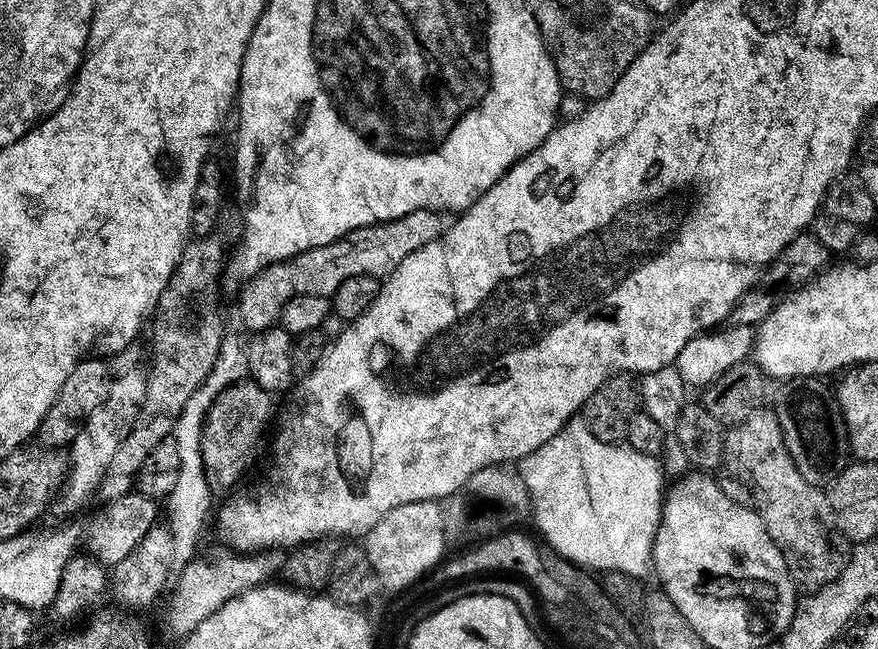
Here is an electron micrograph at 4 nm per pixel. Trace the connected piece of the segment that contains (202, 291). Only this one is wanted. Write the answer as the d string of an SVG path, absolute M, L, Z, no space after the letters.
M213 234L189 239L178 258L178 266L174 274L170 274L170 282L166 282L166 290L162 290L158 298L155 313L150 320L152 361L149 364L147 361L146 364L148 373L146 399L142 402L142 410L138 410L138 418L134 418L134 426L130 434L126 434L122 446L118 446L114 458L110 458L110 466L106 466L102 474L102 482L98 489L101 501L117 500L129 495L135 489L136 475L142 462L154 451L154 446L162 442L162 438L171 436L183 406L190 399L190 394L206 382L210 370L214 367L215 359L218 358L220 343L226 335L224 320L220 317L220 275L223 277L226 272L226 256L224 260L224 244L218 237L219 235Z

